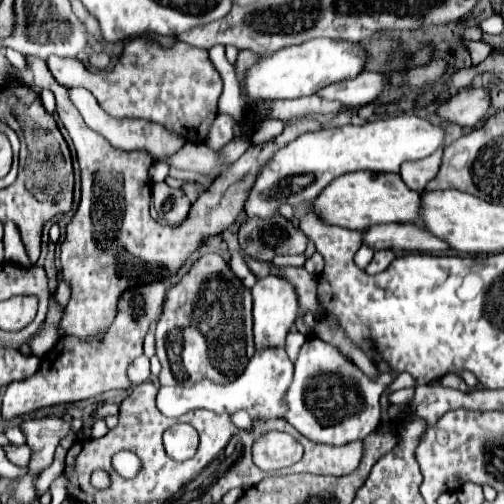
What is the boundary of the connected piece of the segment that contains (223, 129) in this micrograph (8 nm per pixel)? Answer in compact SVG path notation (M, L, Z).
M220 113L218 119L212 123L212 129L208 133L206 145L210 149L220 149L220 143L230 143L234 139L234 119L230 115Z

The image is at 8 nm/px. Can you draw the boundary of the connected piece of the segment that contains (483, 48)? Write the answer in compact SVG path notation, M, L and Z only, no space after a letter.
M480 41L480 43L468 43L468 49L470 49L470 55L472 55L472 67L480 65L482 59L486 59L490 55L490 45L486 41Z

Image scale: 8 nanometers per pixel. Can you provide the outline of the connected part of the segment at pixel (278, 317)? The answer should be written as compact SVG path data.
M270 275L270 277L260 279L254 285L252 297L254 297L254 341L256 341L256 349L284 345L284 339L286 339L290 327L302 315L302 307L298 303L298 295L296 295L294 287L290 285L290 281L280 279L276 275Z

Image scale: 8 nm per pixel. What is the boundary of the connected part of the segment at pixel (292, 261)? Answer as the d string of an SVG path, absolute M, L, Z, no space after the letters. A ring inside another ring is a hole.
M284 255L284 257L274 257L272 263L276 267L302 267L306 261L304 255Z

